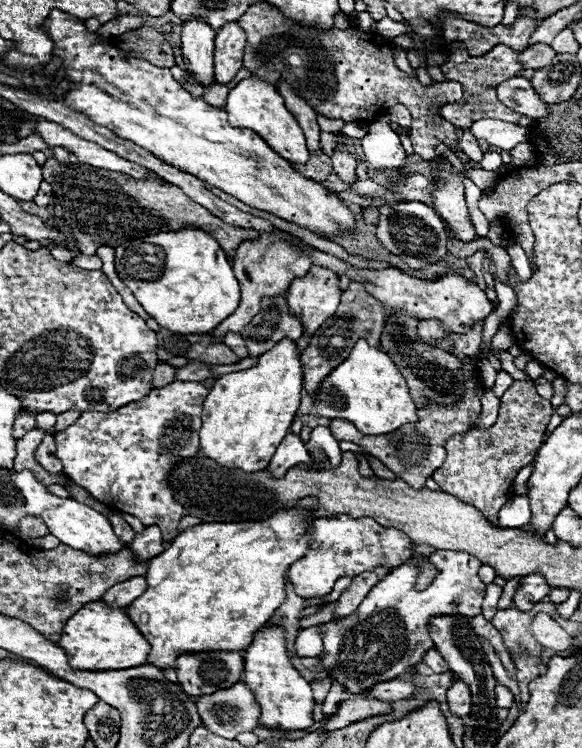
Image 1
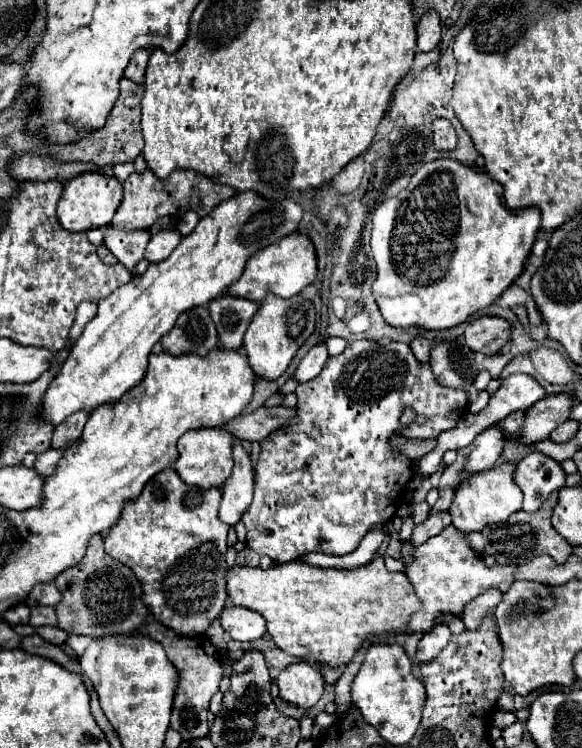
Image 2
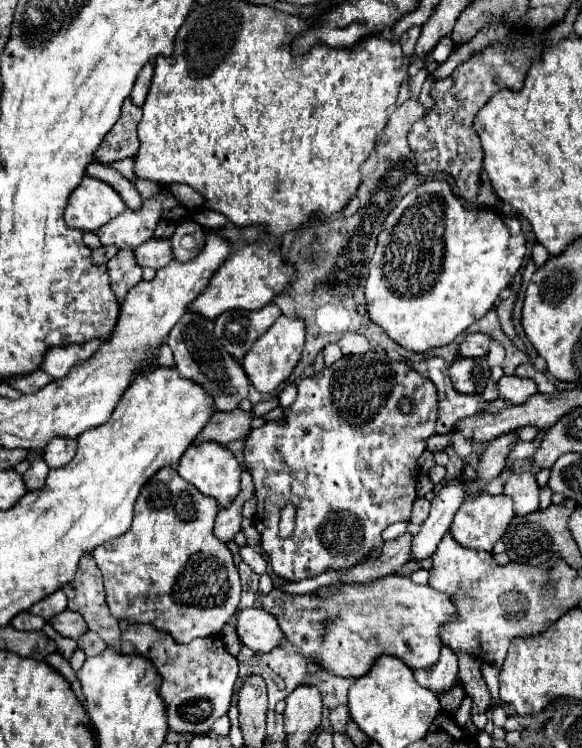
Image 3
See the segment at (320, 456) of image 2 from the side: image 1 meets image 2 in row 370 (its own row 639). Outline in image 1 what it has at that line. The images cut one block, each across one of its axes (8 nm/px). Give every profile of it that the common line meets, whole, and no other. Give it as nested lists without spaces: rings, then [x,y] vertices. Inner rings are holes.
[[[438,550],[430,554],[428,562],[438,568],[438,576],[426,590],[418,592],[414,588],[418,576],[418,560],[412,560],[382,578],[368,592],[356,612],[320,626],[324,648],[318,658],[324,672],[328,672],[332,680],[342,684],[346,692],[354,696],[364,696],[378,682],[410,676],[416,670],[416,664],[422,662],[426,652],[434,648],[428,632],[430,618],[456,614],[474,618],[480,614],[480,606],[486,596],[486,584],[478,578],[480,562],[466,552],[452,550]],[[456,598],[460,600],[458,606],[452,604]]]

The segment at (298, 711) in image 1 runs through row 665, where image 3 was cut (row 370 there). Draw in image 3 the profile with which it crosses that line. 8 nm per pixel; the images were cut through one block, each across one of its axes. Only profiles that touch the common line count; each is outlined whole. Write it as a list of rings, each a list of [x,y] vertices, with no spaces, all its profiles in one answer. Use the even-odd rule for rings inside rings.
[[[280,316],[268,328],[268,332],[262,334],[252,344],[252,348],[242,358],[242,368],[246,370],[252,386],[260,392],[276,390],[278,384],[282,384],[290,376],[292,368],[300,360],[300,354],[304,348],[304,338],[306,338],[306,326],[304,326],[304,320],[300,316]]]

